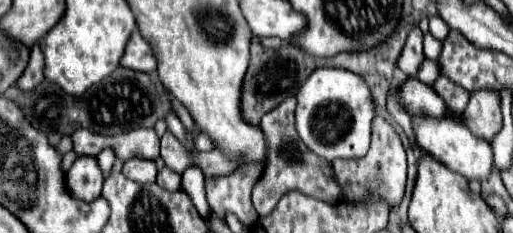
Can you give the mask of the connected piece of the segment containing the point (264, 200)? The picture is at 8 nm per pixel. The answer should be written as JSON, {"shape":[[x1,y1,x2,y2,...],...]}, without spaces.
{"shape":[[288,97,276,109,268,111,260,121,260,129,266,137,266,147,268,147,266,169,252,189,252,205,260,217,270,215,278,199,290,189,298,189,302,193,308,193,332,205,336,205,342,195,342,187,336,183,332,163,328,163,326,159,320,159,318,155,312,155,312,151,304,147,304,141,300,139,294,125,294,107,296,107,296,97]]}

